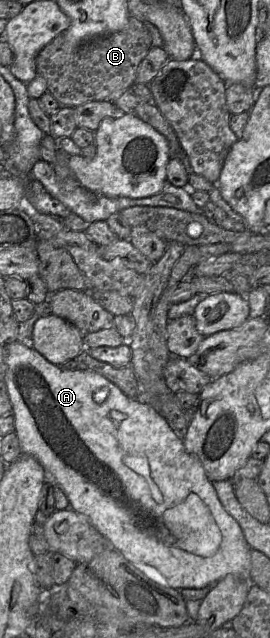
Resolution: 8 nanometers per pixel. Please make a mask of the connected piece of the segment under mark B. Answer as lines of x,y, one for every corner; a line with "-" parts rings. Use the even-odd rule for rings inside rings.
130,16
122,30
83,45
70,45
63,33
58,35
38,54
36,71
45,78
47,92
61,106
76,107
91,101
114,102
135,83
138,66
151,47
145,23

